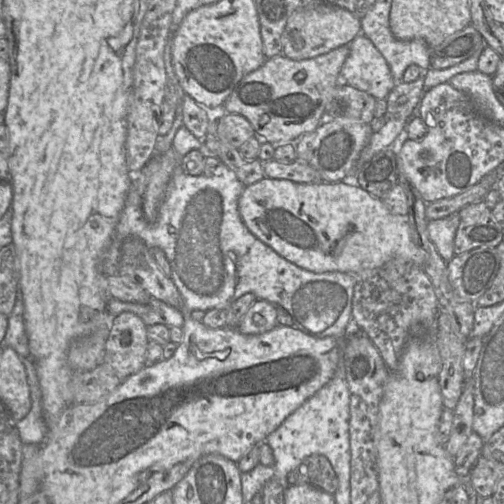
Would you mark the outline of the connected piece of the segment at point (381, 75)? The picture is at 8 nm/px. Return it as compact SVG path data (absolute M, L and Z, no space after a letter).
M362 32L348 45L350 51L341 68L339 84L350 85L358 90L365 91L376 99L386 99L395 86L395 80L384 56Z

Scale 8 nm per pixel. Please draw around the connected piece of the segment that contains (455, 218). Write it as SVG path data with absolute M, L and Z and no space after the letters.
M459 212L428 221L427 231L429 237L445 262L449 262L455 256L454 239L459 223Z

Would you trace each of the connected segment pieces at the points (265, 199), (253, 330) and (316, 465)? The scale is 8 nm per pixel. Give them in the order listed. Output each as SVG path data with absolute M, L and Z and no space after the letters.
M264 177L244 187L238 210L248 230L276 253L298 267L323 273L348 272L353 275L381 268L388 260L401 257L412 265L423 267L426 253L414 242L408 215L392 213L383 200L374 197L359 185L344 182L297 183L287 179Z
M257 299L245 313L237 329L245 335L258 335L272 330L277 325L277 306Z
M314 454L305 458L285 481L286 485L310 484L321 490L334 494L338 488L337 475L324 455Z

